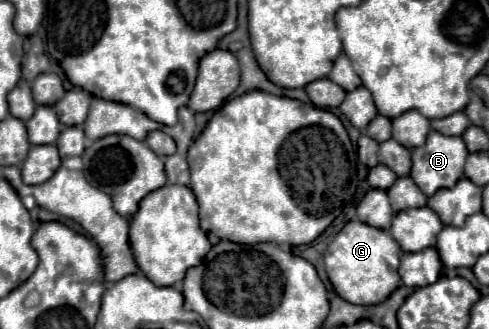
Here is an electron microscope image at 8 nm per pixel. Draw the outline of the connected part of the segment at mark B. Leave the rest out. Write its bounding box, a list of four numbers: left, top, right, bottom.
[412,132,468,196]

